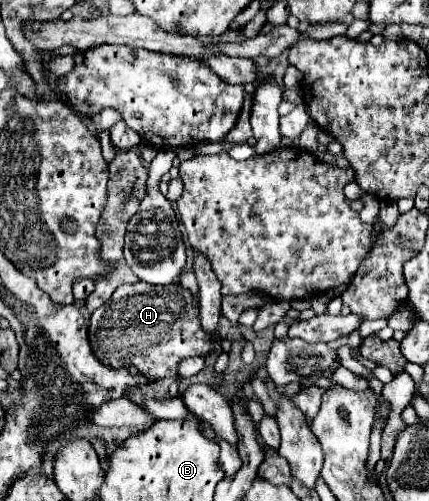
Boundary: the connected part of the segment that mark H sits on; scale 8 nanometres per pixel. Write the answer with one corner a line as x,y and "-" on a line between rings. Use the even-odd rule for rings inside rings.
144,282
120,286
90,318
90,348
102,364
142,374
148,382
176,378
178,364
184,358
206,356
214,350
216,340
220,340
218,332
208,334
202,330
198,314
196,298
178,282
170,286
150,286

